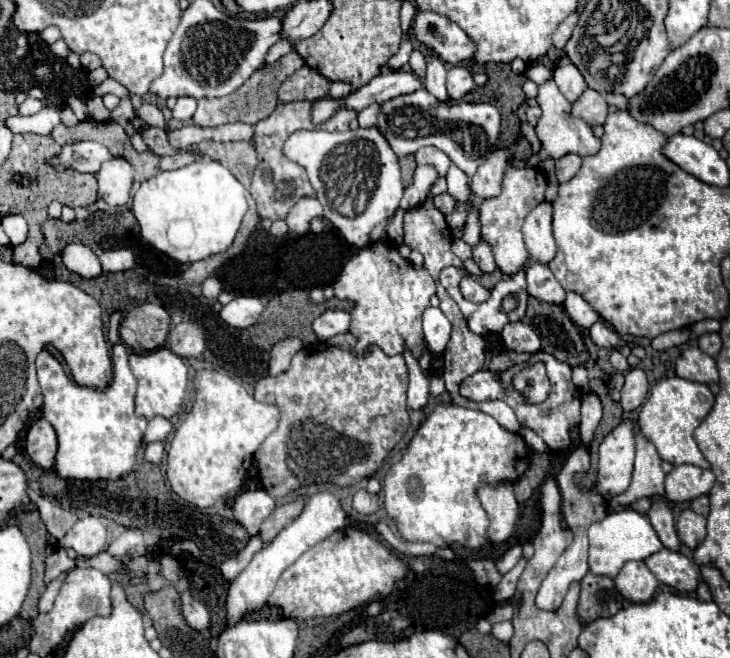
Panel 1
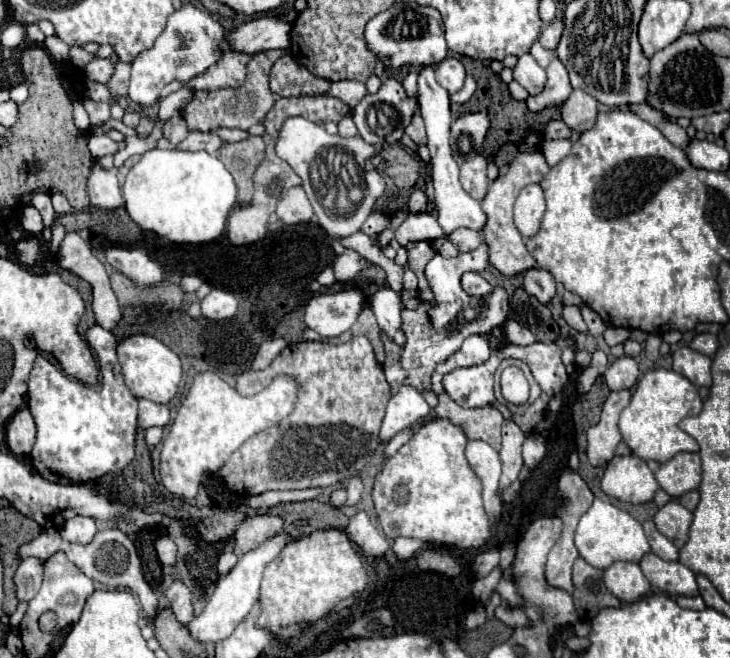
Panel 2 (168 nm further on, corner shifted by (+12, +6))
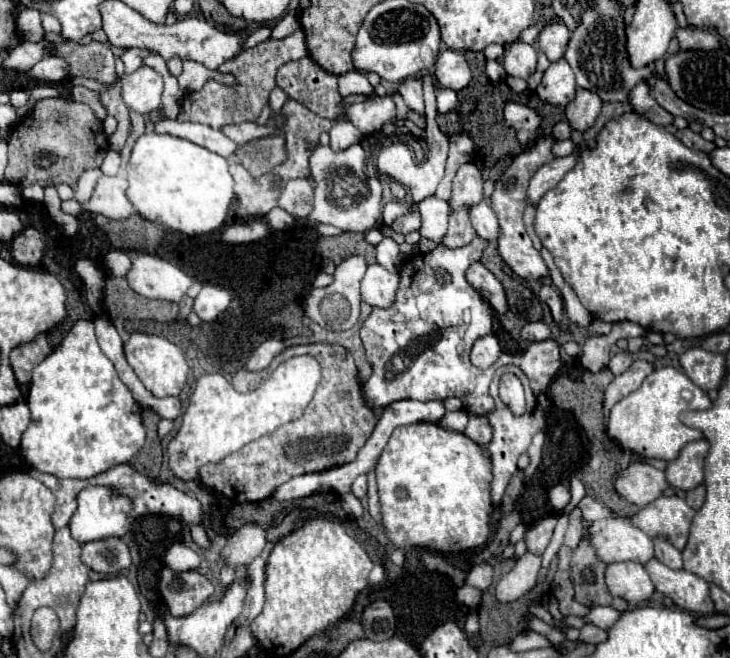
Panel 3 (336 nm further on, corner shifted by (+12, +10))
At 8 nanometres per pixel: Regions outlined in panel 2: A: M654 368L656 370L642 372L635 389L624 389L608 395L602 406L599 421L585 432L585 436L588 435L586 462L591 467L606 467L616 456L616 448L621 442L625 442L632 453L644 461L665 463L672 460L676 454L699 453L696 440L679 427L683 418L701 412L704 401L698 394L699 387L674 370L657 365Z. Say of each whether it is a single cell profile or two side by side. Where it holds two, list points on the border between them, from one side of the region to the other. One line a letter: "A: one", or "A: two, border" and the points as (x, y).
A: two, border (632, 390), (629, 401), (619, 414), (617, 423), (623, 441)

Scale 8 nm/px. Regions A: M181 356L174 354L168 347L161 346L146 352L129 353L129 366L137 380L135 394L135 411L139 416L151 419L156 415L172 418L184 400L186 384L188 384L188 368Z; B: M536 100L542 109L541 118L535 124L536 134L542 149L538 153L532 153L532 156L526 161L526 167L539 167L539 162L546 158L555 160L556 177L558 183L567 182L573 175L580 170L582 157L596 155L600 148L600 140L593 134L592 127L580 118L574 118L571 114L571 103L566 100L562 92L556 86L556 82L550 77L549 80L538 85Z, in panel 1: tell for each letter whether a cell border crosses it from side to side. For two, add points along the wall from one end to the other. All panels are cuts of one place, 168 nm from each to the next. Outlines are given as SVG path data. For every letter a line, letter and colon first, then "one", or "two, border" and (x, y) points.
A: one
B: two, border (581, 157), (577, 153), (571, 152), (565, 153), (555, 160)

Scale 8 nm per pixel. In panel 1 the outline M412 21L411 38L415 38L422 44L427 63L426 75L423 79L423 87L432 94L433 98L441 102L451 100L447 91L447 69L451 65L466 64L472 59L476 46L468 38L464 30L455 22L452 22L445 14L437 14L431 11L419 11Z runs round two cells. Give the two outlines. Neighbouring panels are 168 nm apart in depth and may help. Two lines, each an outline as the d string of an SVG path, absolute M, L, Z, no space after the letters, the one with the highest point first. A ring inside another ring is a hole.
M419 11L412 21L411 38L447 66L466 64L472 59L476 46L464 30L445 14Z
M426 52L425 59L427 71L423 79L423 87L432 94L433 98L444 103L449 102L451 98L447 91L447 64L429 52Z

